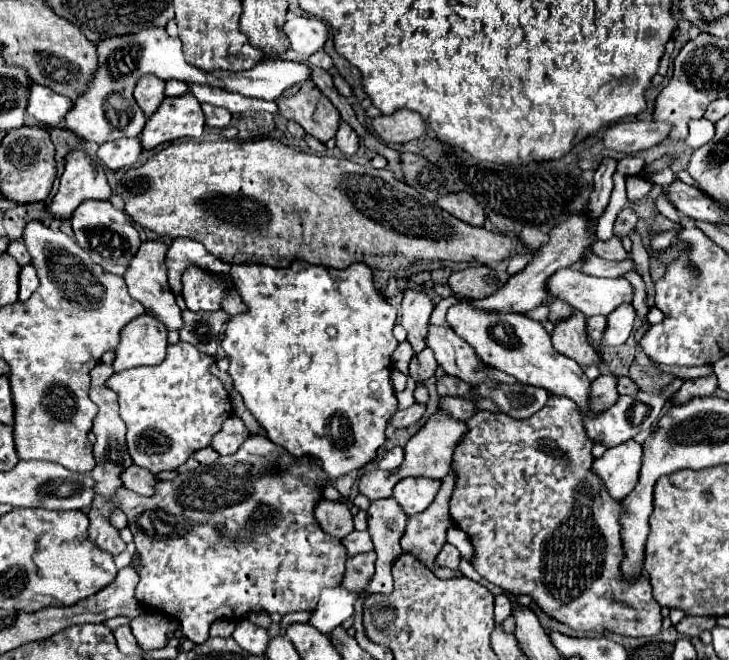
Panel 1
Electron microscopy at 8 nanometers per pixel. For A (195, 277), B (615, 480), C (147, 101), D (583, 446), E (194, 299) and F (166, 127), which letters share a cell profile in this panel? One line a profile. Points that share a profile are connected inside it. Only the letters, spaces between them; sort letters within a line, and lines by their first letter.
A E
B
C
D
F

